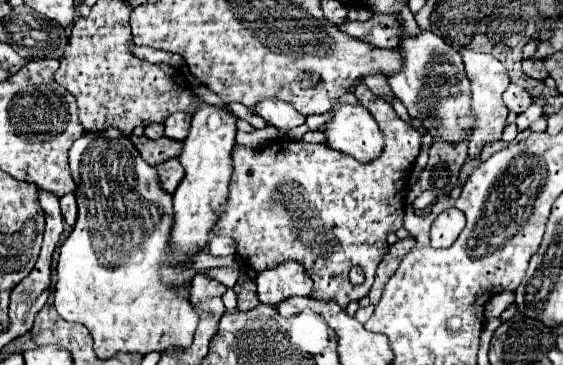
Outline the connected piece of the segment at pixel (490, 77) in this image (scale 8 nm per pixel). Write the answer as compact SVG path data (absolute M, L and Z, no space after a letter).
M462 49L460 51L462 59L464 59L464 67L466 67L466 75L470 79L472 85L472 113L474 113L474 127L470 133L470 143L468 143L468 157L474 159L480 155L482 147L490 141L498 141L502 137L502 129L506 125L506 117L508 117L508 109L502 103L502 93L506 91L510 79L508 73L504 69L504 65L494 59L492 55L486 53L476 53L470 49Z

